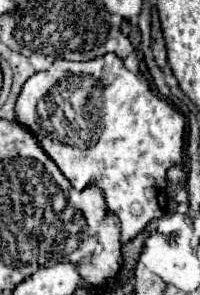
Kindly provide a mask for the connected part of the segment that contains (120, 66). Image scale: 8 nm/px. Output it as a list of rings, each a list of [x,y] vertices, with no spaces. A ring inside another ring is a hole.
[[[108,53],[94,61],[54,61],[48,71],[34,73],[22,87],[16,101],[16,121],[24,125],[40,143],[44,153],[68,177],[74,189],[96,185],[104,193],[106,211],[116,215],[122,225],[120,241],[134,239],[152,219],[166,211],[166,171],[182,161],[184,115],[168,101],[152,93],[146,79],[128,71],[120,57]]]

